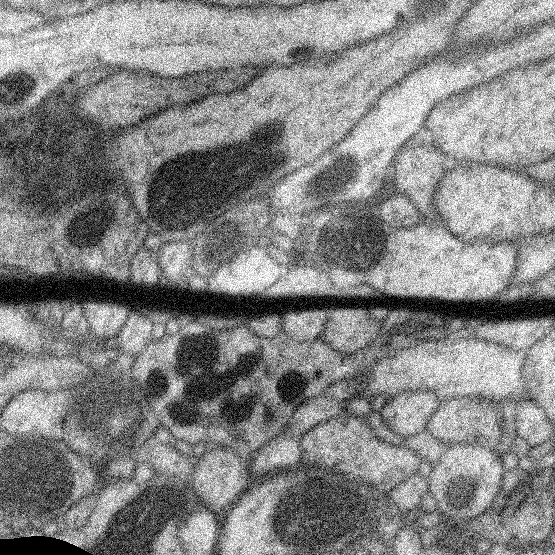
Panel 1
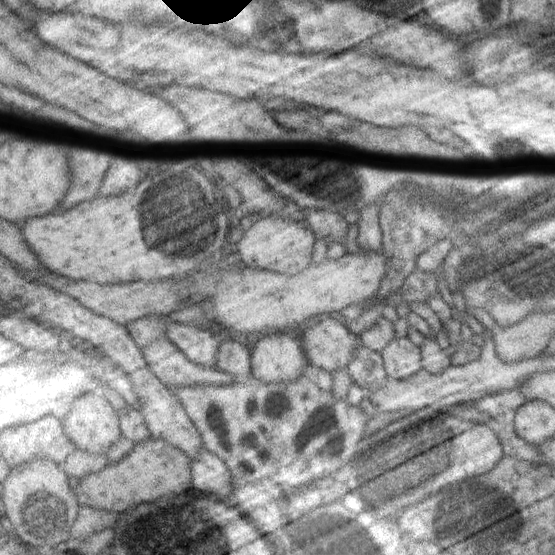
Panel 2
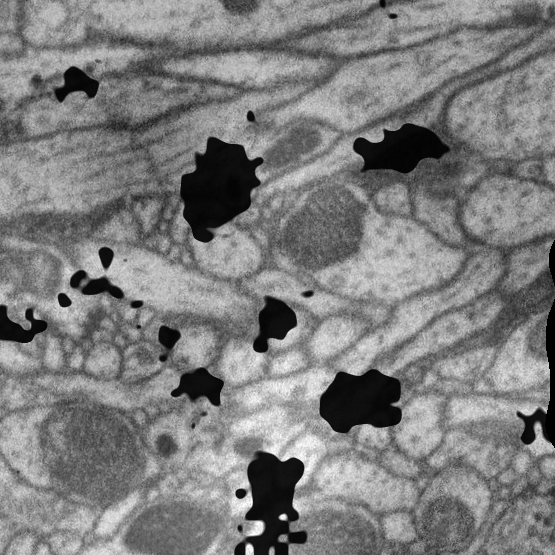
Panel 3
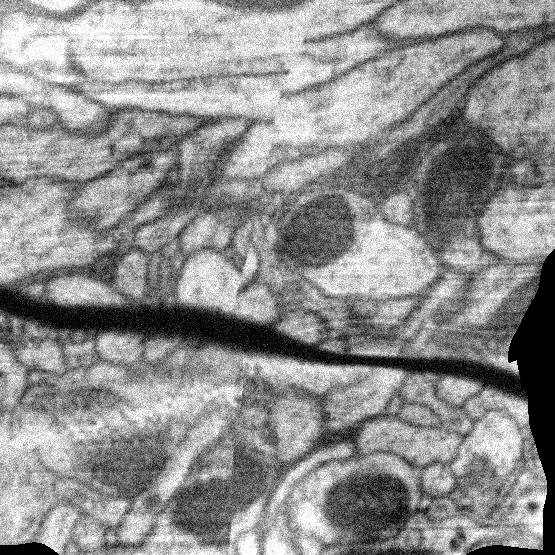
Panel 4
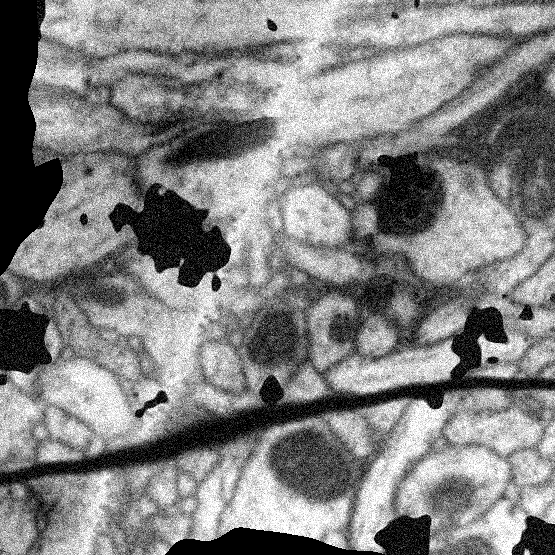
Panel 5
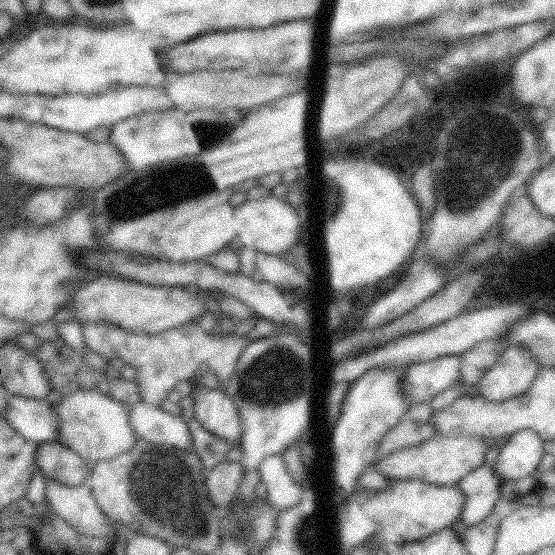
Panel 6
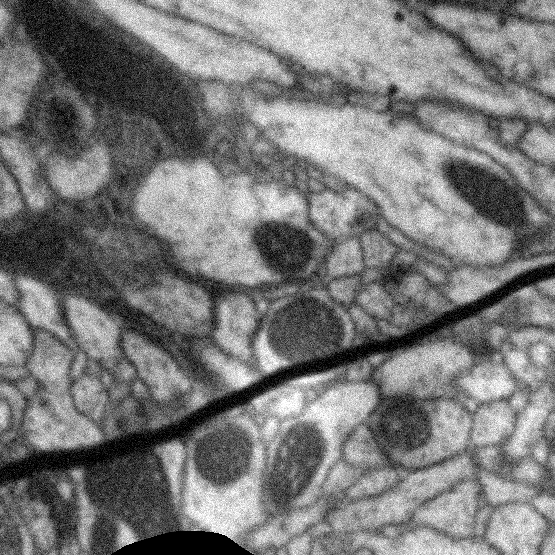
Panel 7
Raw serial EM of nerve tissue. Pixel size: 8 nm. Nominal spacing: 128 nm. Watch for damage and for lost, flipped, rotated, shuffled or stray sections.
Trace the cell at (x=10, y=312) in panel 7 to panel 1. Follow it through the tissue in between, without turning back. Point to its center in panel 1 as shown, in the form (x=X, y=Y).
(x=407, y=414)

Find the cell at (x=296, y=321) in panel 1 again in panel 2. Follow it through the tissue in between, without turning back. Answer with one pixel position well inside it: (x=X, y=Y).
(x=197, y=346)

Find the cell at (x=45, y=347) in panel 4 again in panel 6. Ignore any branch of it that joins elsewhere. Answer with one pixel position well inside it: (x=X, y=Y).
(x=155, y=426)

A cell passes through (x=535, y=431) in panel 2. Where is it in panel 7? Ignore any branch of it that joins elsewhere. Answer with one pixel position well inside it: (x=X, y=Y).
(x=494, y=422)

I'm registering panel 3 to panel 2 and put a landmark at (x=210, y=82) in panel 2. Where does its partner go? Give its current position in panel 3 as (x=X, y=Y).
(x=304, y=54)

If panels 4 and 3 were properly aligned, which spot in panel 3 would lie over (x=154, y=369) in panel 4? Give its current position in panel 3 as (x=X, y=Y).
(x=142, y=395)

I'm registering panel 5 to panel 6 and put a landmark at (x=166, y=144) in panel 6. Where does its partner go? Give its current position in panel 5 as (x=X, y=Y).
(x=158, y=111)

